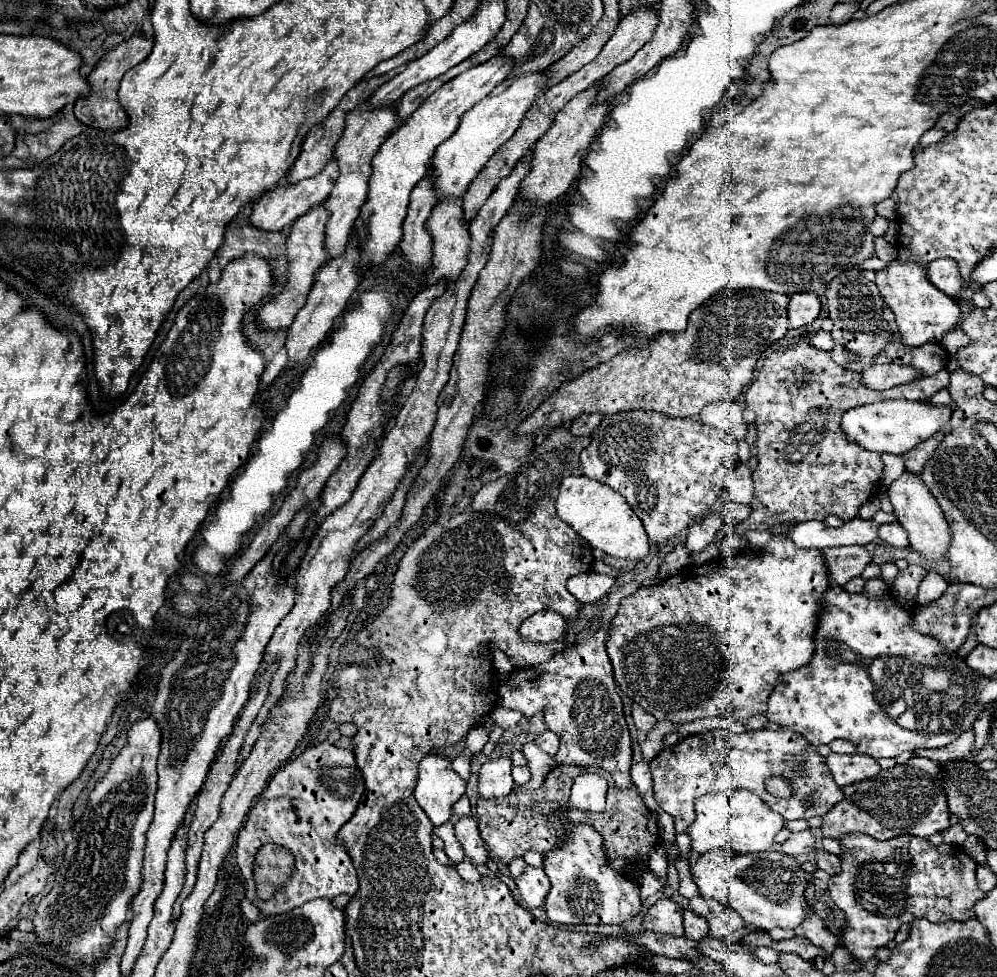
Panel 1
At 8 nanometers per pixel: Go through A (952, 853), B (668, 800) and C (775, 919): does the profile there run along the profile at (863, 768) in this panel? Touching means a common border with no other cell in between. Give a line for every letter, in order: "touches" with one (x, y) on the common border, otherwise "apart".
A: apart
B: touches (832, 774)
C: apart

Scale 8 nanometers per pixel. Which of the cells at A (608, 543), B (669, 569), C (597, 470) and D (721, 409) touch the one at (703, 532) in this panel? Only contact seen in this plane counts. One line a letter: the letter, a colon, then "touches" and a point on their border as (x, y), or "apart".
A: apart
B: touches (686, 549)
C: touches (697, 522)
D: apart

